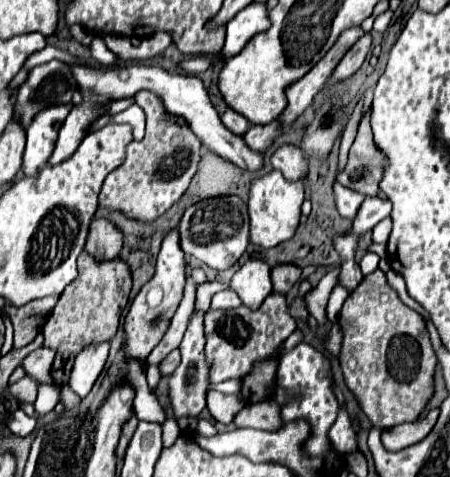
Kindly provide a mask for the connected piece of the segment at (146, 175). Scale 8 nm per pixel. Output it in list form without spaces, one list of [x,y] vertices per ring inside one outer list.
[[[138,91],[134,101],[146,113],[146,135],[142,141],[130,141],[126,145],[126,159],[106,177],[98,195],[98,207],[120,211],[140,223],[152,223],[188,189],[200,161],[200,139],[188,127],[164,123],[164,103],[152,91]]]

